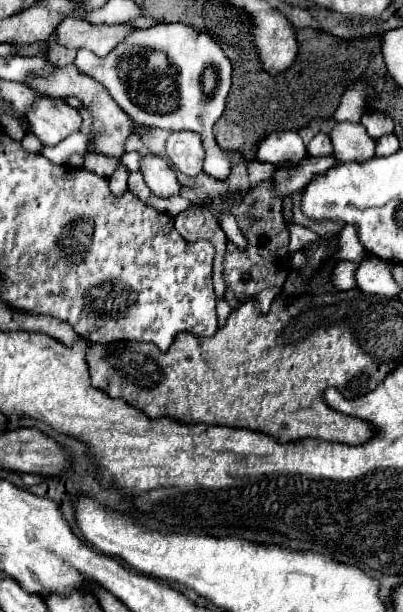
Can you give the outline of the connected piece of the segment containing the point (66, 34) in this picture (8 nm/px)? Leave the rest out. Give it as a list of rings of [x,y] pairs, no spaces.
[[[64,19],[54,31],[54,39],[62,47],[76,51],[90,49],[106,57],[130,31],[124,25],[94,25],[84,19]]]

